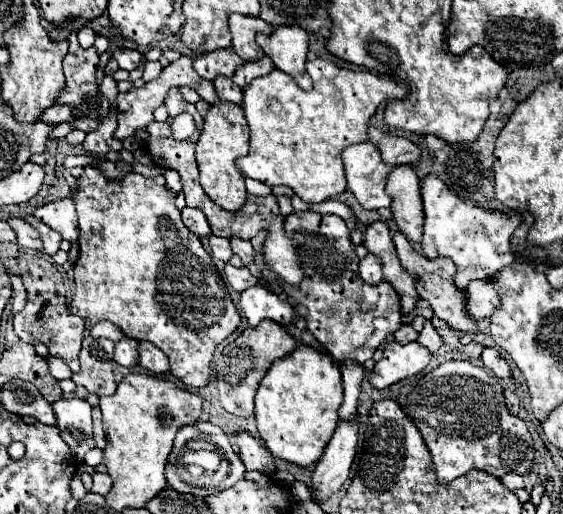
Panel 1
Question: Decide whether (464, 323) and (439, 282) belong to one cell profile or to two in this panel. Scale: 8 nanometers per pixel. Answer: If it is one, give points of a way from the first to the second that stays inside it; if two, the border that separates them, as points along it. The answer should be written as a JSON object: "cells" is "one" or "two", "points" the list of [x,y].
{"cells":"one","points":[[451,302]]}

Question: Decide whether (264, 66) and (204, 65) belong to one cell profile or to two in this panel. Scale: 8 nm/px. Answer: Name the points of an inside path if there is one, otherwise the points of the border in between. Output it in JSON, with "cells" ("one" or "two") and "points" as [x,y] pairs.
{"cells":"two","points":[[232,79],[232,77],[236,75],[236,71],[242,65],[245,65],[246,62]]}

